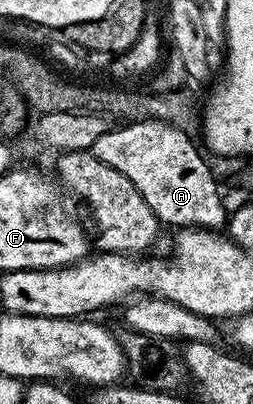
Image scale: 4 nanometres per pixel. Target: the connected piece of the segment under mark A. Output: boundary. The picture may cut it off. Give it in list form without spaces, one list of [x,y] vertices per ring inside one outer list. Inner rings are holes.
[[[134,120],[132,123],[122,124],[122,129],[110,127],[106,133],[99,135],[95,139],[92,152],[103,163],[115,167],[143,195],[147,207],[157,217],[158,222],[165,221],[172,227],[196,227],[198,229],[220,230],[227,221],[227,208],[221,202],[221,189],[217,186],[217,181],[213,178],[213,173],[209,170],[207,162],[201,158],[201,153],[197,150],[197,145],[192,141],[190,134],[183,129],[159,120]]]

